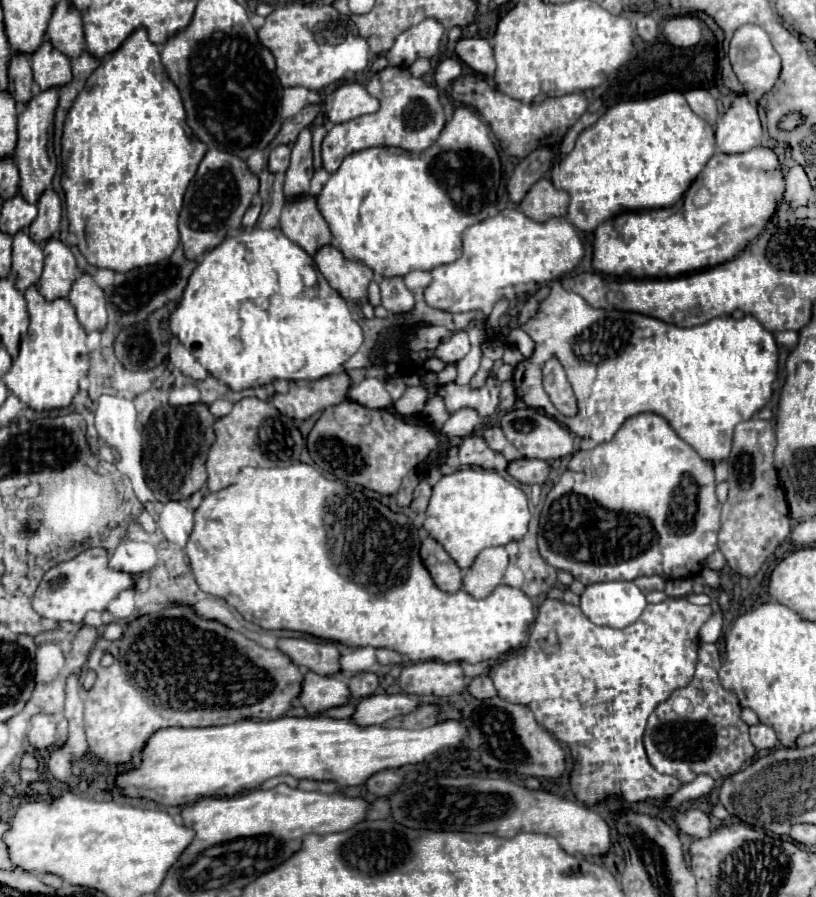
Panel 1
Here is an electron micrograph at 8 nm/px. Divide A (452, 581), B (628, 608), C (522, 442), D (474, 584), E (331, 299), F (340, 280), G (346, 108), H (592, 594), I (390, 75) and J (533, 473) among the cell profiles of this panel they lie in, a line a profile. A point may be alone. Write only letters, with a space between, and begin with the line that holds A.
A
B H
C
D
E
F
G
I
J

